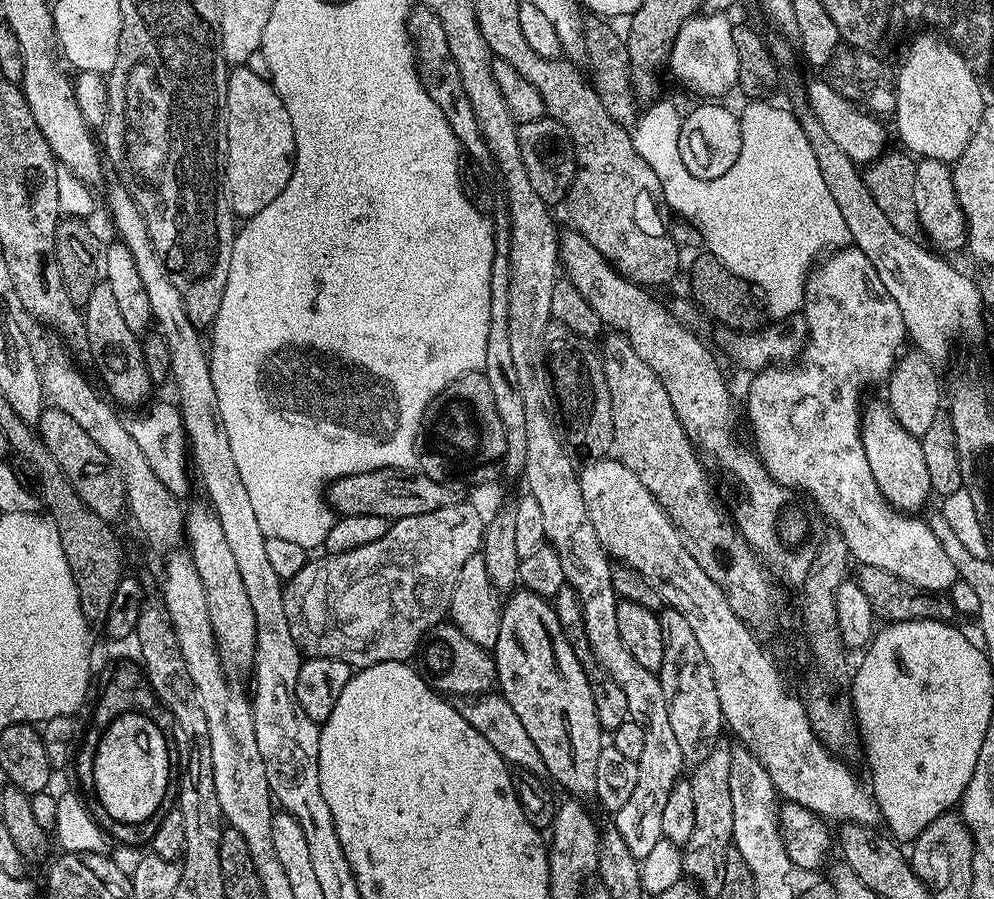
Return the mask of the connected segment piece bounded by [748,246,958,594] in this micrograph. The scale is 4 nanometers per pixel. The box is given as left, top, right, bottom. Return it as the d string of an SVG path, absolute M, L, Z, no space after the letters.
M849 246L821 259L809 272L804 284L802 315L808 327L808 342L795 363L791 366L769 366L751 377L752 385L748 388L748 420L752 423L752 436L756 439L756 455L779 484L807 497L821 517L840 531L851 559L857 565L865 564L878 566L878 570L890 570L890 574L910 582L924 592L947 593L949 586L958 579L954 562L946 558L946 550L942 550L942 542L934 538L927 519L916 520L920 518L897 512L888 505L874 482L874 474L870 474L866 450L862 450L860 395L871 384L883 385L887 381L905 347L903 344L906 344L904 319L902 310L898 310L898 302L894 302L894 298L890 298L884 291L870 258L866 258L862 250Z

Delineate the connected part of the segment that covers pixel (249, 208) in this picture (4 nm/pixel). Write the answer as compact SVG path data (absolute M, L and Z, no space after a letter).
M246 66L233 67L228 74L222 101L222 140L226 145L222 156L222 188L227 203L237 217L258 214L258 210L270 206L286 190L286 182L292 177L296 143L294 126L282 98L265 77Z

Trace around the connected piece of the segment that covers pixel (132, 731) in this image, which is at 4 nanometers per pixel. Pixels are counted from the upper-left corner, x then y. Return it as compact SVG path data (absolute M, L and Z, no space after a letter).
M121 711L118 718L108 723L100 733L94 754L92 788L104 807L103 815L117 819L121 824L142 823L155 817L160 812L162 798L170 792L164 785L164 776L172 776L174 772L165 729L163 732L150 717L136 711Z

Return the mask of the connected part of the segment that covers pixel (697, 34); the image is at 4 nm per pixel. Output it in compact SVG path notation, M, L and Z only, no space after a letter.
M723 12L711 14L697 14L683 24L676 32L676 36L671 42L668 54L667 67L672 68L672 72L689 88L692 92L697 92L700 98L724 98L731 88L735 89L739 85L738 78L738 50L734 47L734 27L733 21L728 21L729 17Z

